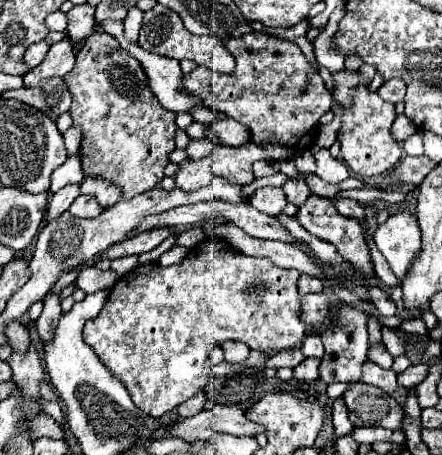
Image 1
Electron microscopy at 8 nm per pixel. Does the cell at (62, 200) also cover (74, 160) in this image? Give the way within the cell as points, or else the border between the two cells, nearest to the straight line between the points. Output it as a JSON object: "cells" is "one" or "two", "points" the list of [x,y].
{"cells":"two","points":[[54,193],[56,193],[58,190],[61,190],[62,188],[65,188],[66,186],[69,186],[70,184],[75,184],[83,181]]}

